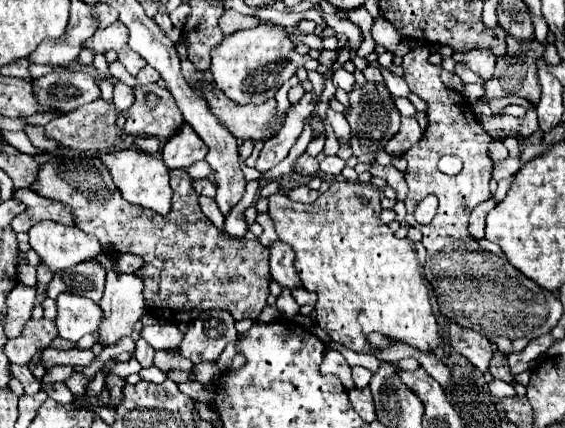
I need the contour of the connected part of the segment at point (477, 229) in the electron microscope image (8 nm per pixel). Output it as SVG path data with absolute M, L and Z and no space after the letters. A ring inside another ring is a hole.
M490 198L472 211L472 215L470 215L470 225L468 225L468 231L470 231L472 237L476 237L476 239L482 239L482 237L484 237L484 217L486 217L486 213L496 205L497 202L493 198Z

